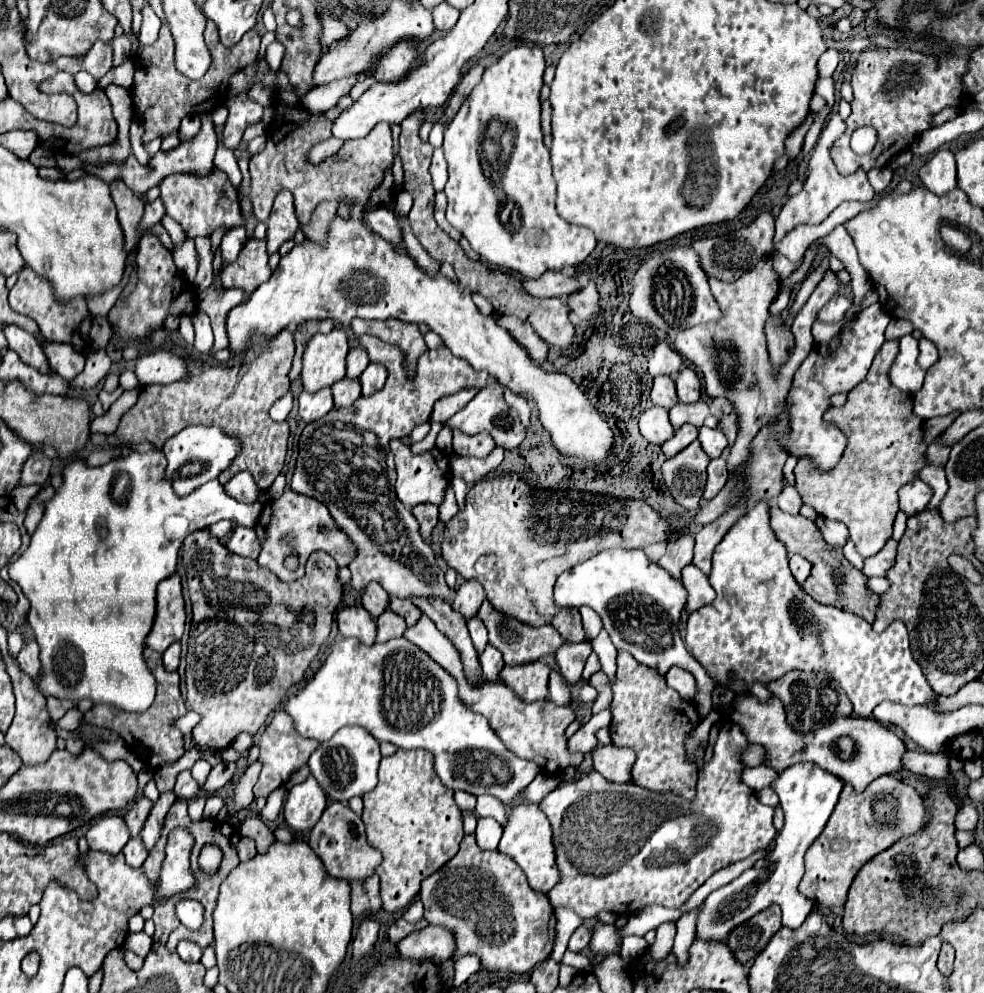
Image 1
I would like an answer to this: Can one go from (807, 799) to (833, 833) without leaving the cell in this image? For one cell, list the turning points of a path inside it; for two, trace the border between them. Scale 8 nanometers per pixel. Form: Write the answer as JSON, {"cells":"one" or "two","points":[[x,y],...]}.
{"cells":"two","points":[[802,878],[805,872],[806,852],[826,827],[842,793],[843,783]]}

